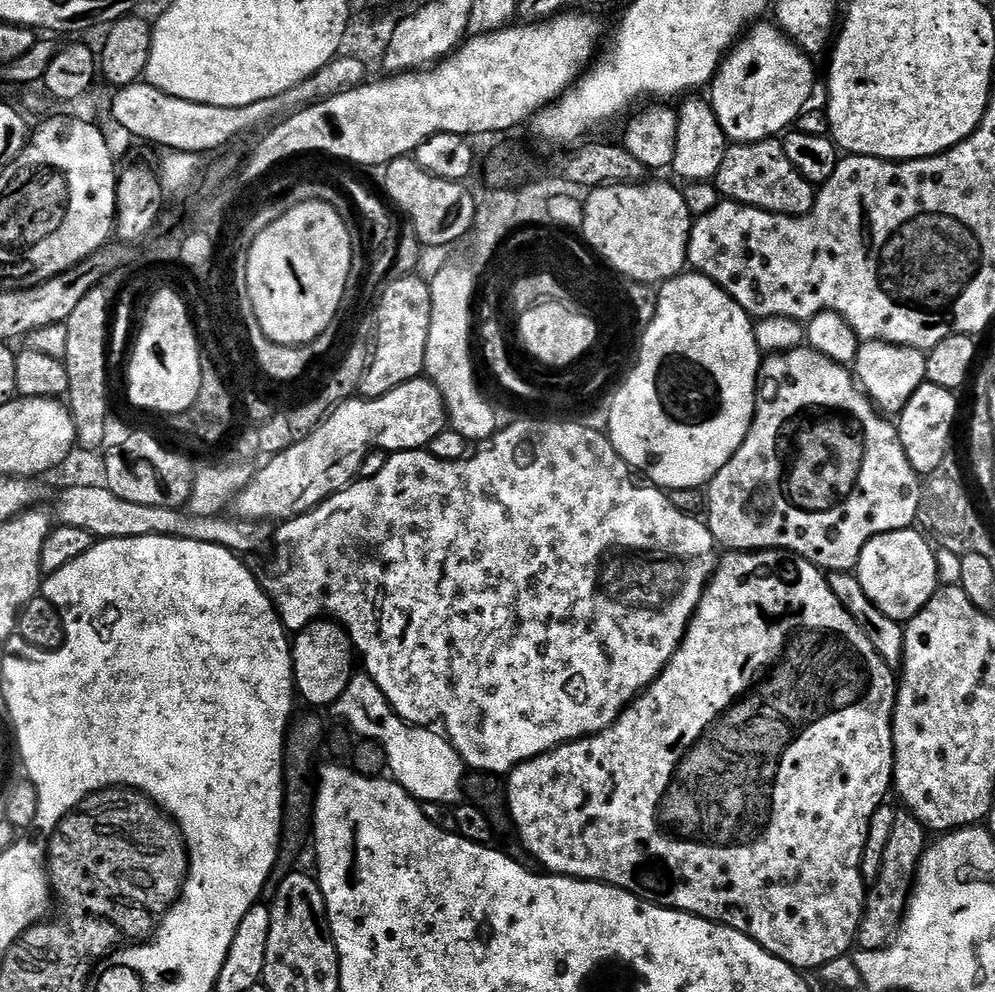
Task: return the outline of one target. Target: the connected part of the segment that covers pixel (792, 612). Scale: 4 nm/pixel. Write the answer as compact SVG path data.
M776 550L766 552L733 552L719 557L716 569L708 584L704 587L702 598L696 607L696 613L692 621L688 623L688 629L684 632L684 641L678 646L678 650L670 658L670 662L660 671L658 678L649 687L644 689L631 704L625 708L622 715L616 719L606 730L602 730L593 736L586 736L582 740L572 740L568 744L559 744L557 748L551 748L549 752L543 752L538 758L522 762L517 768L507 773L508 792L506 788L506 803L511 827L520 835L524 848L541 864L541 869L558 876L572 876L576 880L596 880L600 884L612 884L615 888L626 890L630 894L640 897L641 900L649 900L651 904L660 904L664 908L677 908L679 912L690 912L693 916L701 916L707 920L713 920L715 924L725 924L727 928L738 930L746 934L754 942L758 942L767 952L774 954L774 958L782 958L797 970L816 970L816 960L834 962L834 958L842 958L853 951L856 944L856 932L860 929L862 914L864 913L864 898L866 885L862 878L860 863L866 846L866 838L870 830L870 818L874 818L874 810L878 810L880 804L889 799L893 791L892 771L894 770L894 738L892 737L892 715L896 705L896 689L898 687L897 673L882 658L878 658L878 650L870 646L870 638L858 630L858 622L850 618L850 614L838 598L834 598L834 590L830 590L828 577L816 565L808 560L797 559L796 577L788 581L784 577L784 564L781 553Z

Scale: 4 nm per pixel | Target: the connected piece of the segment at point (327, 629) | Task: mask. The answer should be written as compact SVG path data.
M325 618L315 620L313 624L306 625L301 632L295 633L292 640L292 679L296 681L296 690L299 699L313 704L316 708L331 709L338 698L342 698L342 690L350 683L354 675L352 669L352 656L354 660L354 649L352 640L347 632L339 624Z

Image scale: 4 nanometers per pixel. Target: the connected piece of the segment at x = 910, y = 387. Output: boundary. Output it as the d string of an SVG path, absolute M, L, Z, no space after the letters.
M865 340L856 355L854 375L857 384L863 388L877 409L889 417L896 418L906 406L906 402L914 398L914 390L918 390L918 386L927 381L927 361L928 357L921 349L881 340Z

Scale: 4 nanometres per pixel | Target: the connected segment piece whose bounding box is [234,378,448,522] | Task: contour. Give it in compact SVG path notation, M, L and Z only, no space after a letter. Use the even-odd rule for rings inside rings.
M427 378L406 382L373 400L346 400L328 413L310 435L271 457L265 468L255 469L249 484L234 499L235 515L257 522L293 520L353 483L361 475L360 467L371 448L381 448L384 454L424 450L430 438L443 432L447 424L444 400Z

